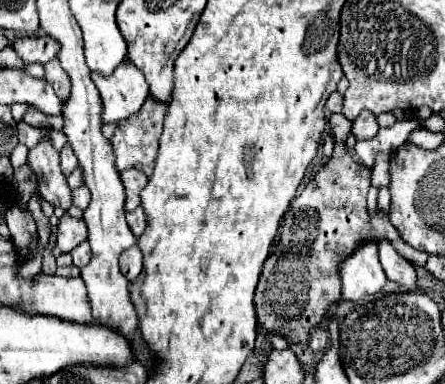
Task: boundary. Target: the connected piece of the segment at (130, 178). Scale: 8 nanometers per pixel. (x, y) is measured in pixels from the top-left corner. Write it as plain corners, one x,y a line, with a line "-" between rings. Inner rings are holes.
129,169
129,171
121,173
121,181
123,181
125,193
127,193
125,211
133,211
141,203
139,201
139,191
145,187
147,175
143,171
139,171
139,169

